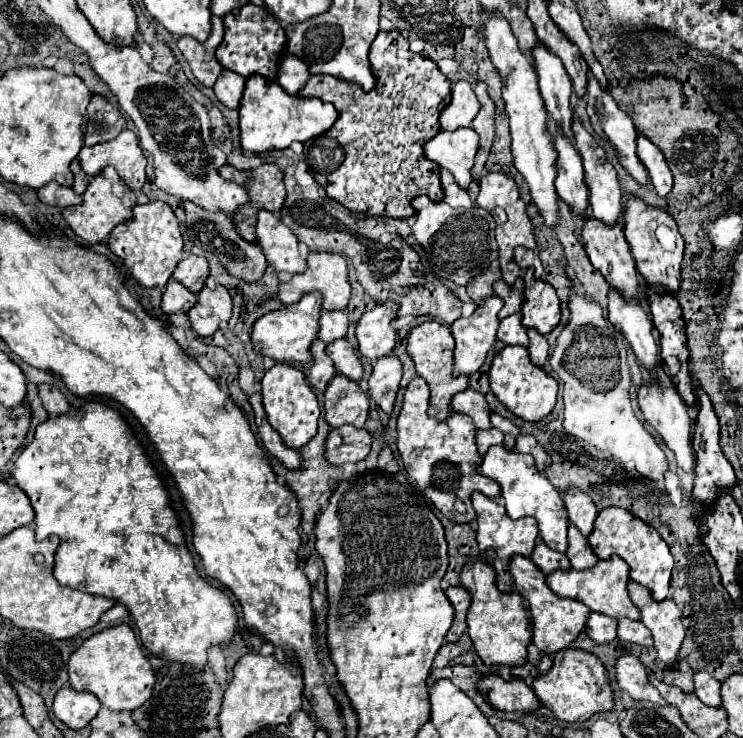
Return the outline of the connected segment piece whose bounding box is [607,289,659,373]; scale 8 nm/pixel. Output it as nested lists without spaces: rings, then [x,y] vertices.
[[[609,289],[609,321],[631,343],[637,359],[649,373],[657,369],[657,337],[643,297],[625,299],[617,289]]]

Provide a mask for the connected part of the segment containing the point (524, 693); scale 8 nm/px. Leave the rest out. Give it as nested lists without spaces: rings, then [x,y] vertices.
[[[499,675],[483,677],[483,681],[479,683],[479,691],[499,711],[529,715],[541,709],[541,701],[537,699],[533,687],[515,677],[511,681],[501,679]]]

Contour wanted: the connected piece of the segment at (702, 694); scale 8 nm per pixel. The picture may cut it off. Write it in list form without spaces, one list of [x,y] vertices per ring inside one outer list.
[[[705,671],[695,673],[695,695],[709,707],[721,707],[721,683]]]

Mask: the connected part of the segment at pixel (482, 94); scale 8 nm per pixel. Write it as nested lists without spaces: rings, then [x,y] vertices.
[[[483,81],[475,83],[475,95],[477,95],[479,103],[481,103],[481,111],[473,119],[473,129],[479,135],[479,151],[477,151],[477,157],[475,157],[473,177],[479,179],[479,173],[481,173],[483,165],[485,165],[485,159],[487,159],[491,143],[493,143],[493,135],[495,135],[495,127],[493,127],[495,105],[493,105],[491,97],[487,95],[487,85]]]

